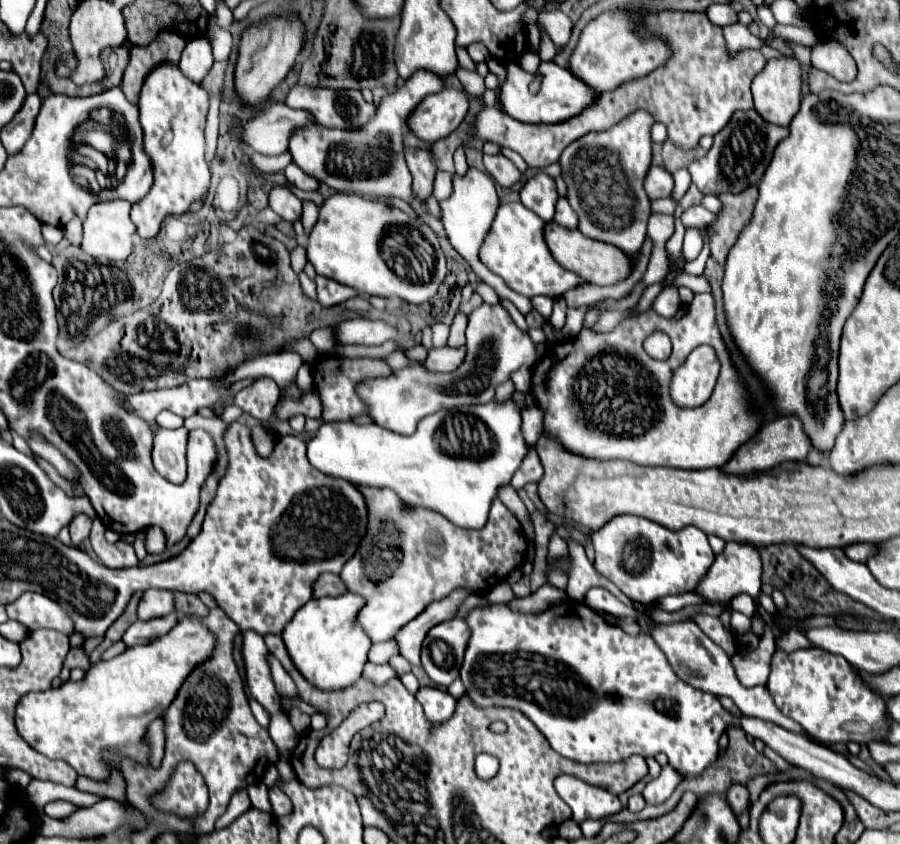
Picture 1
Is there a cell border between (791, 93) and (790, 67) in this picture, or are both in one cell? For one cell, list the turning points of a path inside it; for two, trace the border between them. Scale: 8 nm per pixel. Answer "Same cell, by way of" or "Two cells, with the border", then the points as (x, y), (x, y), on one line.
Same cell, by way of (790, 80)

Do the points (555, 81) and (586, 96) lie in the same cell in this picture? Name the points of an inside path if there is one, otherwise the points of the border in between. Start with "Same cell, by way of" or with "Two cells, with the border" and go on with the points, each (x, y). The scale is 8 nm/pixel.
Same cell, by way of (567, 90)

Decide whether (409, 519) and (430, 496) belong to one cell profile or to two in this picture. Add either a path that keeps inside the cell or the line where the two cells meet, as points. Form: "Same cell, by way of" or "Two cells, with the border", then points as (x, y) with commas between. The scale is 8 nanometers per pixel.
Two cells, with the border (366, 486), (390, 488), (409, 507), (432, 510), (447, 518), (448, 521), (454, 522), (455, 526), (474, 529)

